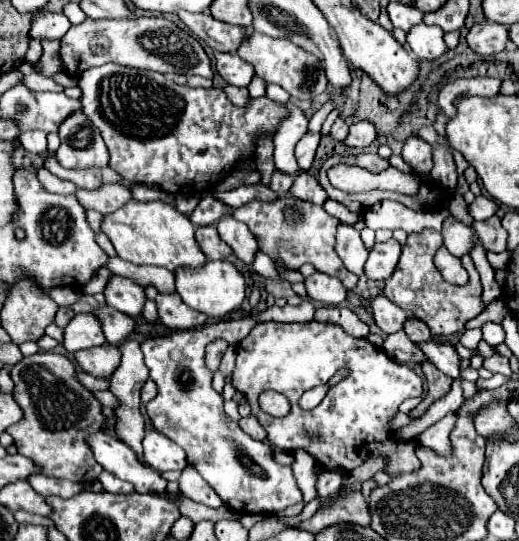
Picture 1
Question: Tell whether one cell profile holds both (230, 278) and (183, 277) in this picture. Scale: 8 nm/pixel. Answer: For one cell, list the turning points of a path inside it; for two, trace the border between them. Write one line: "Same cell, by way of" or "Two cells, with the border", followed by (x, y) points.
Same cell, by way of (230, 282)

